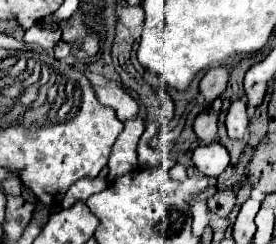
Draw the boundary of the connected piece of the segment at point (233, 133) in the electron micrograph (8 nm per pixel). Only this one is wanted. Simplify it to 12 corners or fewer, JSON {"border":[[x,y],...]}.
{"border":[[245,98],[231,102],[225,126],[229,138],[245,136]]}

